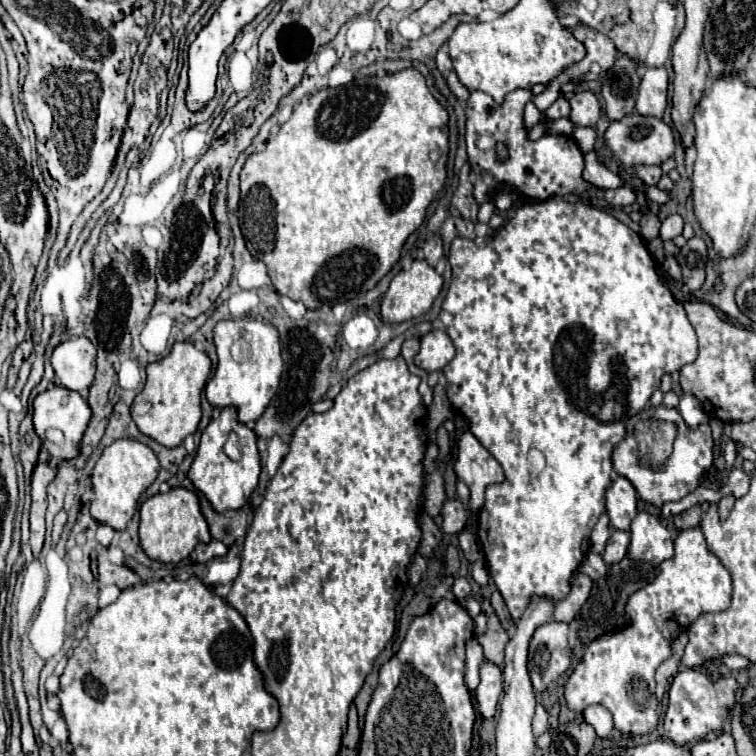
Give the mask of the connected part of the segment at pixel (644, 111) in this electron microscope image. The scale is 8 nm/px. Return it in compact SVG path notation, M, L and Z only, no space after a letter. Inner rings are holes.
M649 67L643 73L639 85L635 109L639 115L663 117L665 107L667 107L667 71L665 67Z

